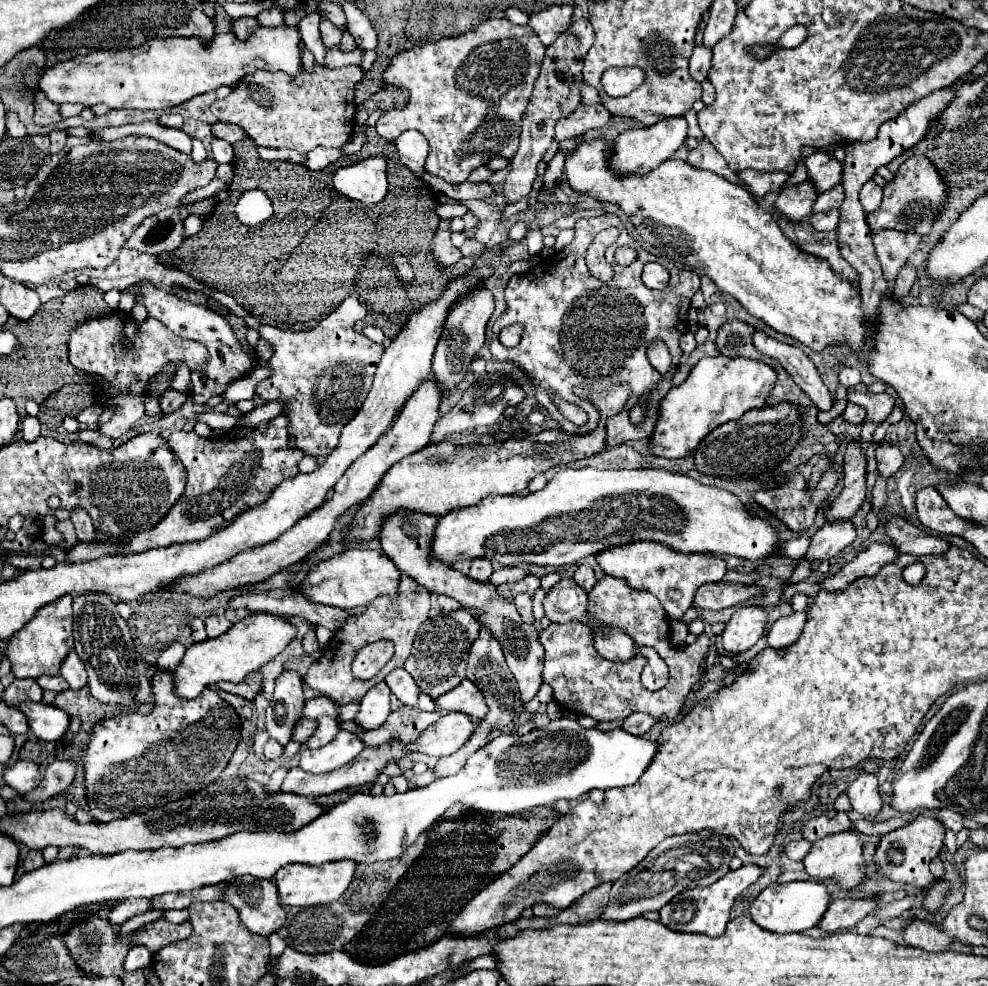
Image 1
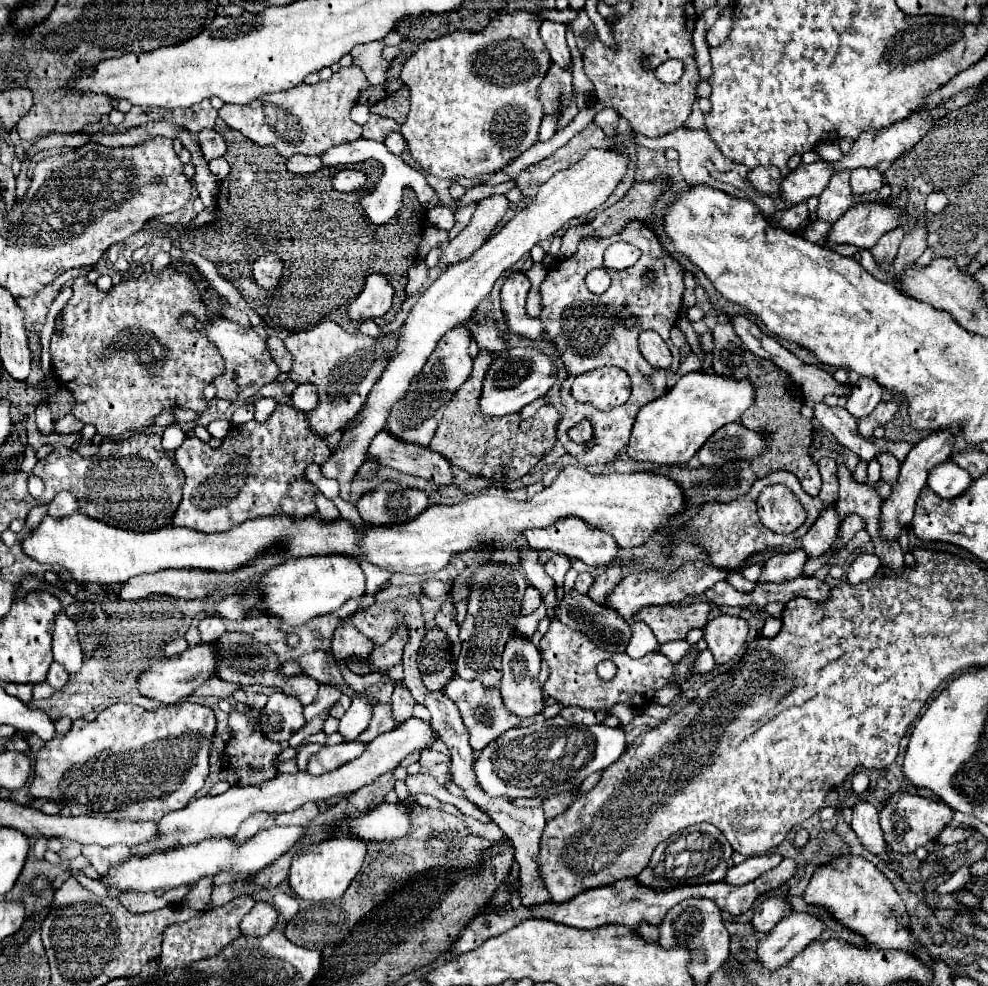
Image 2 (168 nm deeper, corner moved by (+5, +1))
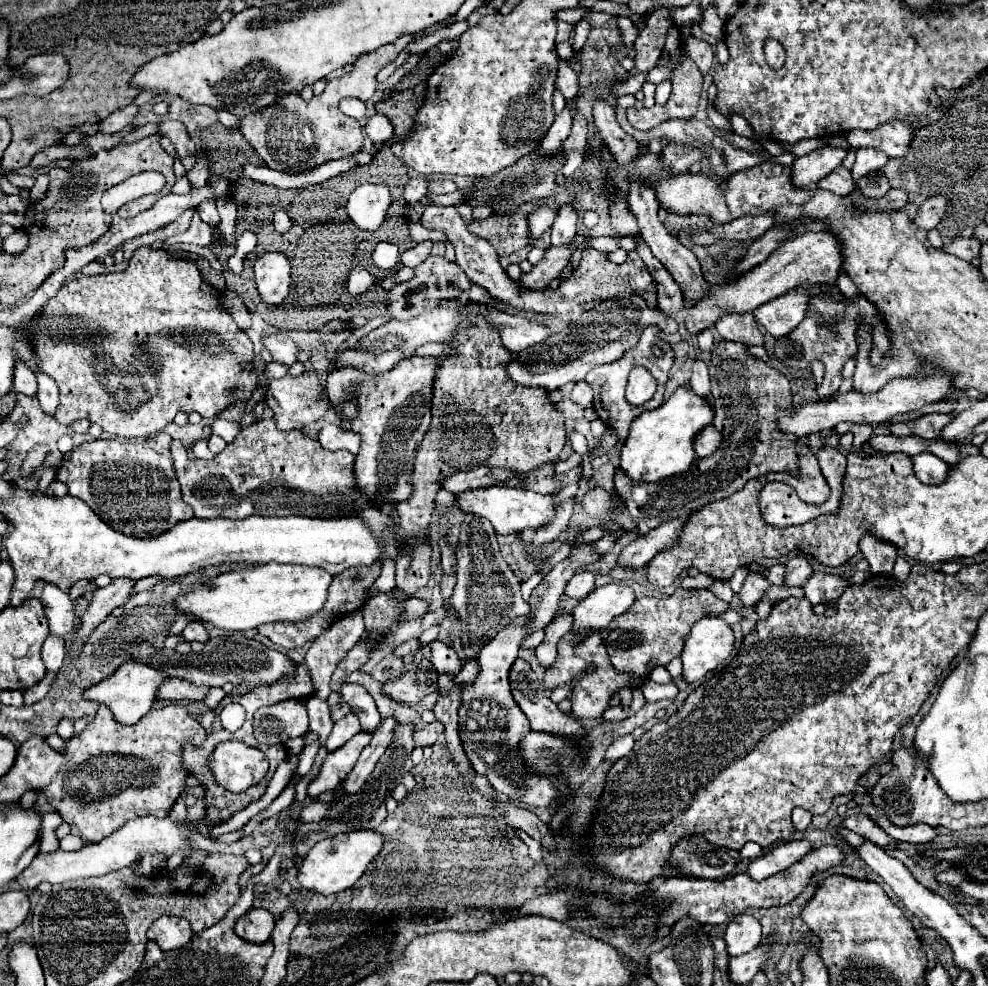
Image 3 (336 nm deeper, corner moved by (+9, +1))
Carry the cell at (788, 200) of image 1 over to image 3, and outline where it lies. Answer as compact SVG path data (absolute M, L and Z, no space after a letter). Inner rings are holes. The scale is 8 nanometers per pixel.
M823 147L805 157L797 157L791 171L793 171L793 185L803 189L811 183L819 183L825 175L829 175L841 161L845 159L847 151L837 147Z

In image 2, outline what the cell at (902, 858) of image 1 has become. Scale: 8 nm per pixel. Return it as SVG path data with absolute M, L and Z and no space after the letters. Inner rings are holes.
M895 793L889 799L885 799L883 809L879 813L879 821L885 833L887 849L893 855L905 855L913 853L917 847L929 845L935 839L935 835L953 821L953 811L947 803L939 799L927 799L913 793Z

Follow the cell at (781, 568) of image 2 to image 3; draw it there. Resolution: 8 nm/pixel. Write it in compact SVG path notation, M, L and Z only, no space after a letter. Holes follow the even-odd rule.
M749 573L739 591L739 599L743 605L755 605L769 587L771 587L771 581L767 579L765 573Z

